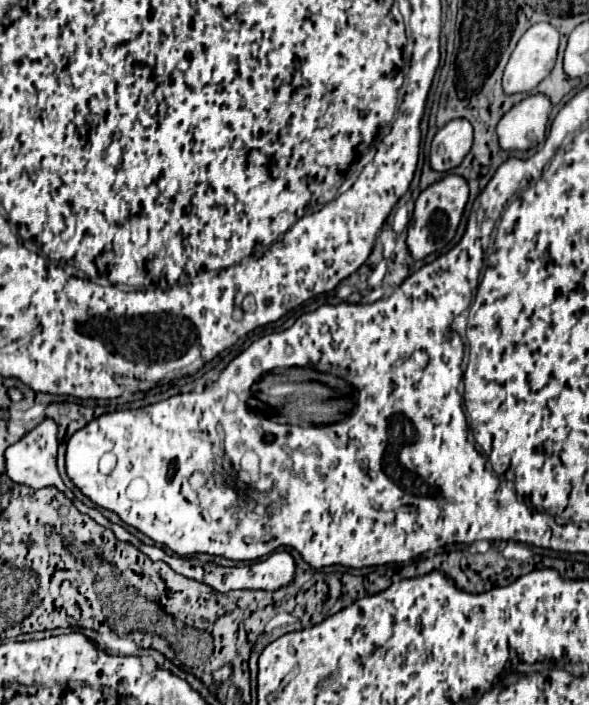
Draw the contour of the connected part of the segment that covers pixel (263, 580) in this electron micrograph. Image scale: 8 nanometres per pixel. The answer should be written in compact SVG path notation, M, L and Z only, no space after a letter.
M93 510L93 518L97 518L99 524L103 524L105 528L111 528L117 536L117 540L123 540L123 542L129 542L133 544L135 548L139 548L143 554L147 554L151 560L163 560L165 564L171 566L171 570L175 570L177 574L183 574L187 578L193 578L193 580L199 580L199 582L205 582L209 584L211 588L215 588L217 592L229 592L229 590L239 590L239 588L247 588L247 590L265 590L265 592L275 592L283 586L289 586L293 580L295 580L295 560L291 554L287 552L275 552L271 554L267 560L261 560L261 562L255 562L255 564L247 564L247 566L233 566L233 568L221 568L213 562L203 562L199 558L181 558L181 556L167 556L161 548L157 546L145 546L141 544L133 534L129 534L125 528L121 528L119 524L111 524L107 518L99 516L95 510Z

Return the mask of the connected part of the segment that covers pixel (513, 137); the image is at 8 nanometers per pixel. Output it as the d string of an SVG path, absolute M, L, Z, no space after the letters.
M533 94L513 106L497 124L501 150L529 150L545 140L551 102L543 94Z

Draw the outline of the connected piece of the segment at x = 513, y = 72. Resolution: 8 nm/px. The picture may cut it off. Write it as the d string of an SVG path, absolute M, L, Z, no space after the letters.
M539 22L533 24L517 42L515 52L509 58L509 64L505 68L503 74L503 92L505 94L529 94L543 78L547 78L555 66L555 58L557 58L557 48L559 48L559 32L547 24L547 22Z

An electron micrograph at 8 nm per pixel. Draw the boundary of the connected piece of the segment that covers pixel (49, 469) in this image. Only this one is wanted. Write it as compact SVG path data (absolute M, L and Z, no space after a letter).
M43 420L35 430L31 430L27 436L23 436L17 444L9 446L5 452L5 460L7 460L7 474L13 482L29 486L33 490L45 488L45 486L55 486L57 490L61 490L69 500L73 500L73 492L63 484L59 472L57 472L57 426L53 420Z

